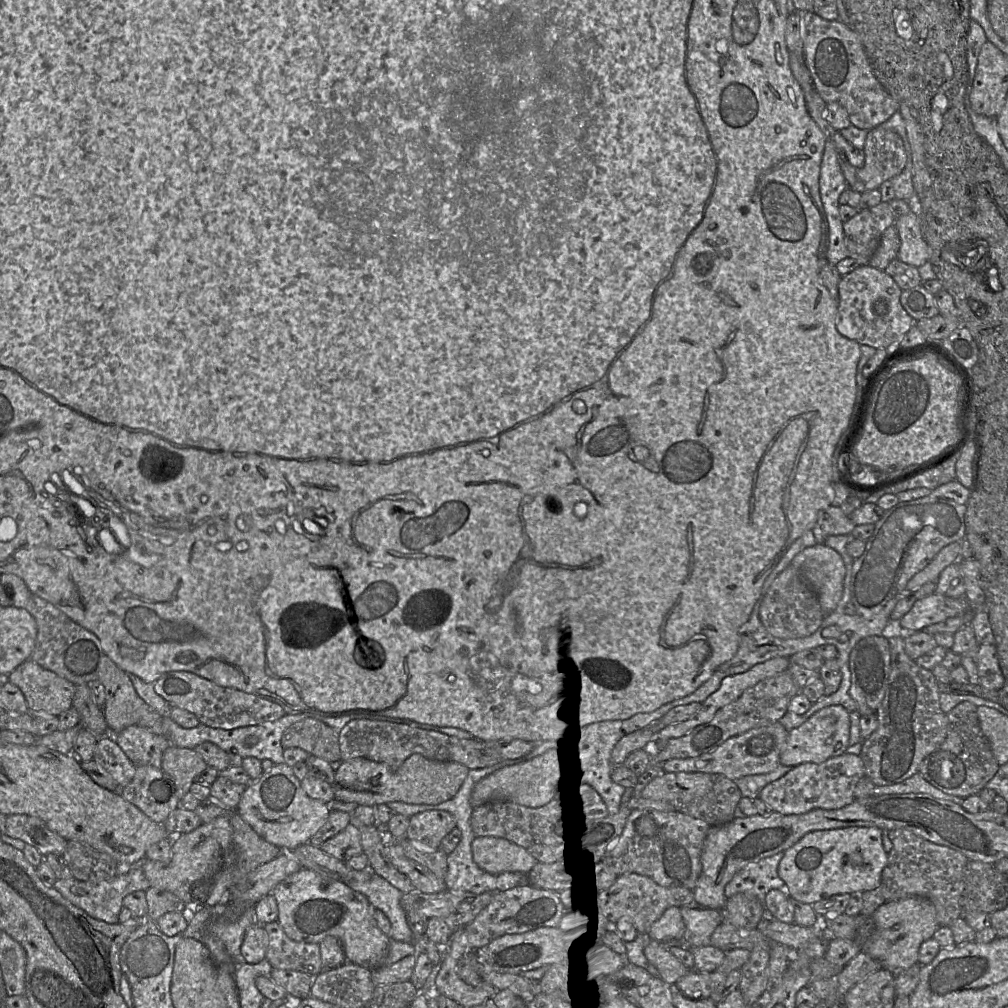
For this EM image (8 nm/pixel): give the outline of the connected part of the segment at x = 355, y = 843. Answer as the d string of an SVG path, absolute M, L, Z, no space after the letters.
M350 822L343 830L322 843L319 848L340 861L346 861L363 853L359 829Z

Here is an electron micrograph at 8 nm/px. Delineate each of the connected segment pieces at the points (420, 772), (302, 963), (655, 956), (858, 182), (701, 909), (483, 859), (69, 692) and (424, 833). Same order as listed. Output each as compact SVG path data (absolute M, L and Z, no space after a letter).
M412 754L395 770L385 763L355 757L336 764L331 785L334 799L358 805L373 806L393 801L439 804L456 795L468 773L469 769L460 763L430 760L420 754Z
M277 921L262 927L268 937L265 958L273 969L294 970L311 976L324 970L318 944L290 939Z
M651 940L644 948L644 955L647 960L657 968L659 977L667 984L674 984L678 979L686 975L691 971L683 965L678 959L676 959L668 950L668 947L664 943L659 943Z
M878 126L868 131L863 148L864 164L862 167L852 166L846 158L839 154L839 163L847 182L847 188L864 193L879 187L891 178L899 175L905 168L907 154L901 137L894 131Z
M696 902L680 907L680 912L685 924L682 940L688 947L709 945L712 933L723 922L722 910L710 909Z
M476 836L471 851L474 862L494 875L503 872L528 874L538 863L523 847L499 837Z
M31 659L14 669L8 681L20 688L33 714L59 716L73 706L76 684Z
M426 810L409 817L405 838L438 850L441 840L455 827L455 818L448 811Z

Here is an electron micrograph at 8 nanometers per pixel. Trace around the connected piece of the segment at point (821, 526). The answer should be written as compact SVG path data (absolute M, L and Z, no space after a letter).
M830 505L818 512L817 522L813 533L817 543L824 544L829 536L850 535L855 528L854 522L841 507Z

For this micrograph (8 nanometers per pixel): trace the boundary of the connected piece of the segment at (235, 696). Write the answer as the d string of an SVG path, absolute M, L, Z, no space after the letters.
M172 671L161 675L153 683L155 692L171 707L194 714L203 725L232 730L244 726L260 725L281 718L284 710L276 703L237 689L219 686L205 678L186 671Z

